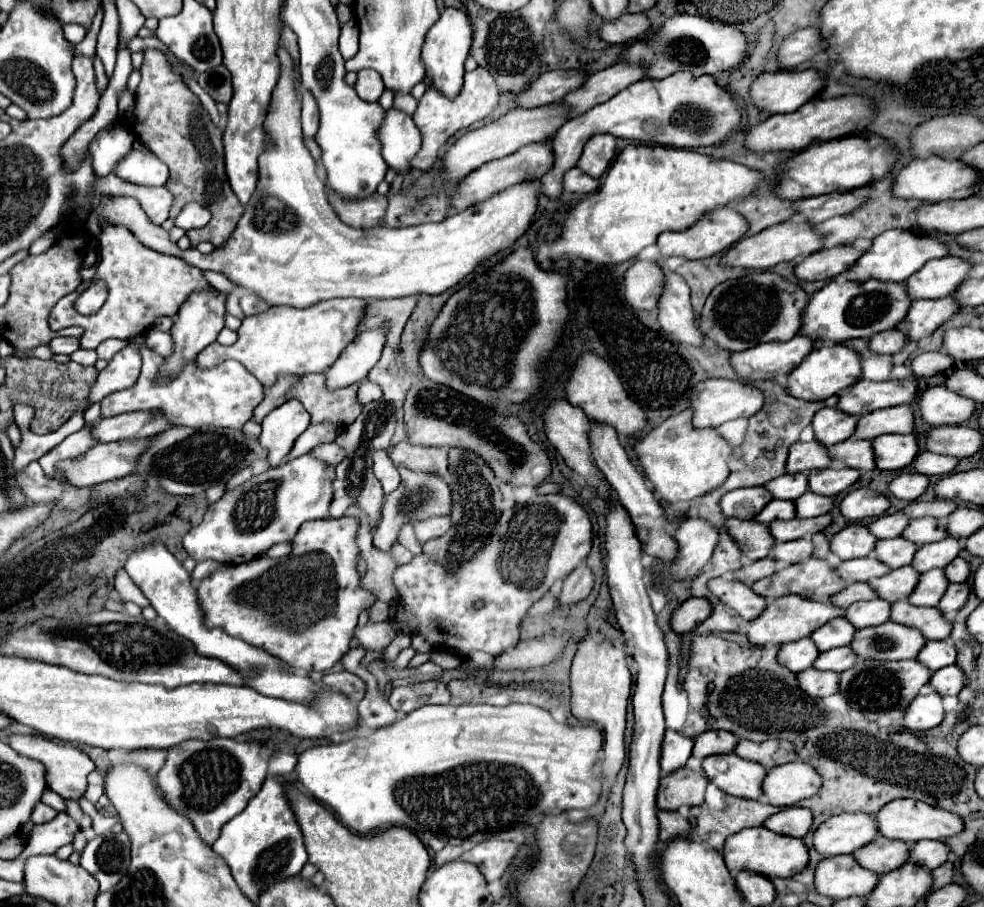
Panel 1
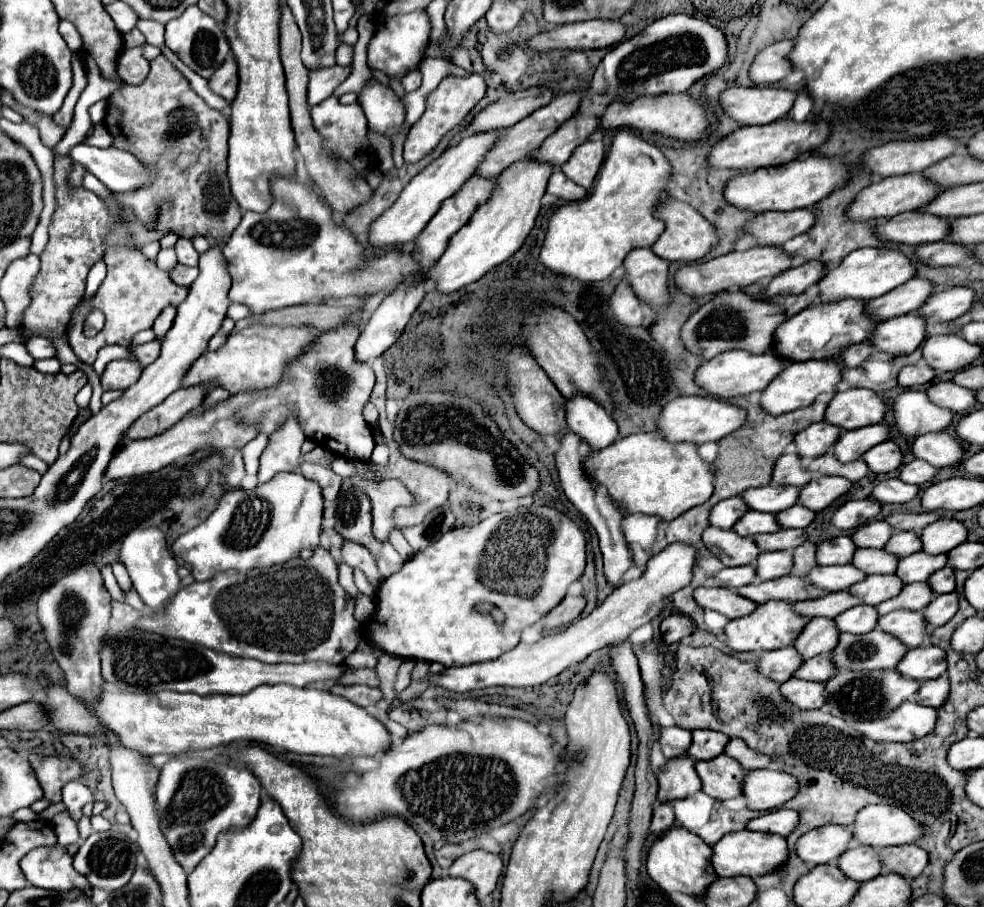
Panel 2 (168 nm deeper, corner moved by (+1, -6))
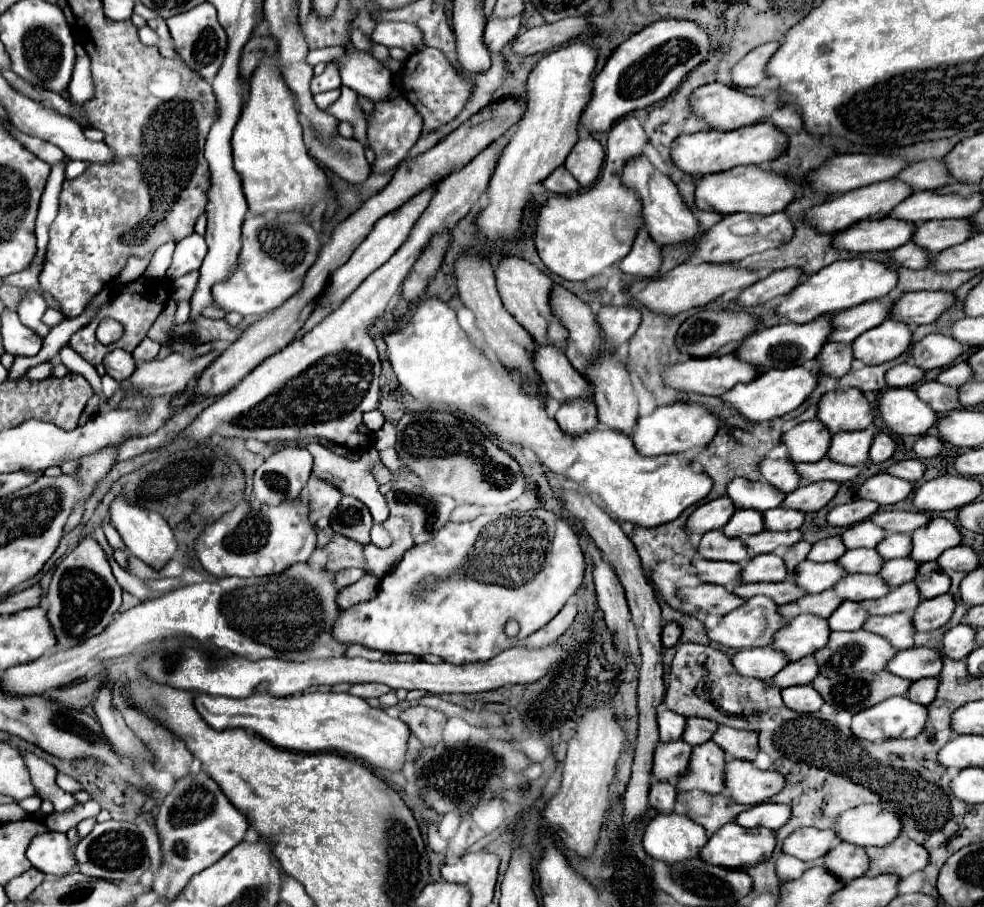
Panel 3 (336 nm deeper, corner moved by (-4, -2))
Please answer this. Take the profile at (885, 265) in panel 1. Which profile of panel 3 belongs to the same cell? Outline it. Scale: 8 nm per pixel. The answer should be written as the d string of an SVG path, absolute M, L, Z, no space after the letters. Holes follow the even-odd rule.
M866 258L840 260L836 264L830 264L828 268L822 268L820 272L808 276L804 282L800 282L792 292L788 292L776 304L774 312L790 322L806 324L824 314L834 314L834 312L852 308L852 306L868 302L868 300L886 298L888 292L894 290L896 282L898 282L896 270L888 268L882 262L874 262L874 260L866 260Z

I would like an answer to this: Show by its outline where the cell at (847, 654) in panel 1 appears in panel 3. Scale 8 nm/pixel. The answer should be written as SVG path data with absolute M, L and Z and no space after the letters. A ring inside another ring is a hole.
M806 656L806 658L800 658L798 662L786 664L774 678L764 680L764 684L782 690L782 688L788 688L788 686L810 684L816 676L818 676L816 660L812 660L812 656Z

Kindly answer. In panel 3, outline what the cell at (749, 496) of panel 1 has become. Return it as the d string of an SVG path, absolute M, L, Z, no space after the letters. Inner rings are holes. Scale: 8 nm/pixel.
M726 496L706 502L688 516L686 532L688 534L706 534L710 530L720 530L730 520L734 510L736 508L732 508L732 500L728 500Z

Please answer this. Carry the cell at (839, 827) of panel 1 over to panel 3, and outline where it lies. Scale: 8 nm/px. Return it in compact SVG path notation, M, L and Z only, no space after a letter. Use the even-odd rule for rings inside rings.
M798 828L792 832L784 844L782 852L796 856L800 860L818 860L832 846L838 844L838 836L834 830L818 830L818 828Z

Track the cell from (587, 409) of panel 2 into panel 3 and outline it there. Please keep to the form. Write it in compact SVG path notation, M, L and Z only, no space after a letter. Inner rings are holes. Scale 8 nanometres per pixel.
M538 344L532 352L532 364L540 374L540 380L548 396L556 398L558 402L588 396L586 380L580 376L580 372L576 372L576 368L572 368L572 364L560 348L552 344Z

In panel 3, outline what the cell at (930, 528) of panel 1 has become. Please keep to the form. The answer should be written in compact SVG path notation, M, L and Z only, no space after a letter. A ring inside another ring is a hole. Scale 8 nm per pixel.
M886 534L886 538L876 546L876 552L880 552L884 560L906 558L912 552L912 538L908 534Z

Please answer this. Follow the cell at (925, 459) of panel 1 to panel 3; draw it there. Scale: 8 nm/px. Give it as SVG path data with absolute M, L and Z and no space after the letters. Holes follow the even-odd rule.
M902 460L902 462L892 464L888 468L888 474L902 478L902 480L908 480L908 482L916 482L924 474L924 464L920 460Z

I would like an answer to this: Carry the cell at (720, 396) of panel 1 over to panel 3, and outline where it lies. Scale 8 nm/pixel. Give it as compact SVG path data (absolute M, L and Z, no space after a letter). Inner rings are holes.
M676 402L672 406L656 408L652 414L642 416L636 424L632 442L642 456L660 456L660 454L680 454L690 448L704 448L716 434L718 420L700 404Z

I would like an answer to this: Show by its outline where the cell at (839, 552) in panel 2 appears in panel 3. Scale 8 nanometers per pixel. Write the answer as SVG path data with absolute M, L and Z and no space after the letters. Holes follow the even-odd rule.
M834 536L834 538L826 538L826 540L816 542L808 554L808 560L812 560L812 562L834 562L844 552L846 552L846 548L844 548L844 544L840 544L840 536Z

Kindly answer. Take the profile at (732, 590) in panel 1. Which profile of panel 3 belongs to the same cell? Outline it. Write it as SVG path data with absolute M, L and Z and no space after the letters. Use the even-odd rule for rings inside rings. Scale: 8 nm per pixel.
M698 584L694 588L680 588L676 596L682 602L690 602L698 610L704 610L716 616L724 616L736 610L744 602L742 598L738 598L736 594L728 592L724 586L718 586L718 584Z

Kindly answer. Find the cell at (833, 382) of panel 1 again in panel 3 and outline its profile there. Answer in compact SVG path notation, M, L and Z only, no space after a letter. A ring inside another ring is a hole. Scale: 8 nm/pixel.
M796 366L786 370L776 368L760 372L756 380L752 380L750 384L736 384L732 390L722 394L720 400L724 404L730 404L738 414L748 418L750 422L764 422L796 410L814 388L816 388L816 374L806 366Z

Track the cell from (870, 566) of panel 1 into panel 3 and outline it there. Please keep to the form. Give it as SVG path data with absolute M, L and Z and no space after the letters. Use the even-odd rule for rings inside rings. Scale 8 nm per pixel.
M804 560L796 566L796 586L800 586L802 590L806 590L806 594L818 594L824 592L828 588L832 588L836 584L836 580L840 580L846 572L836 564L836 562L810 562Z

